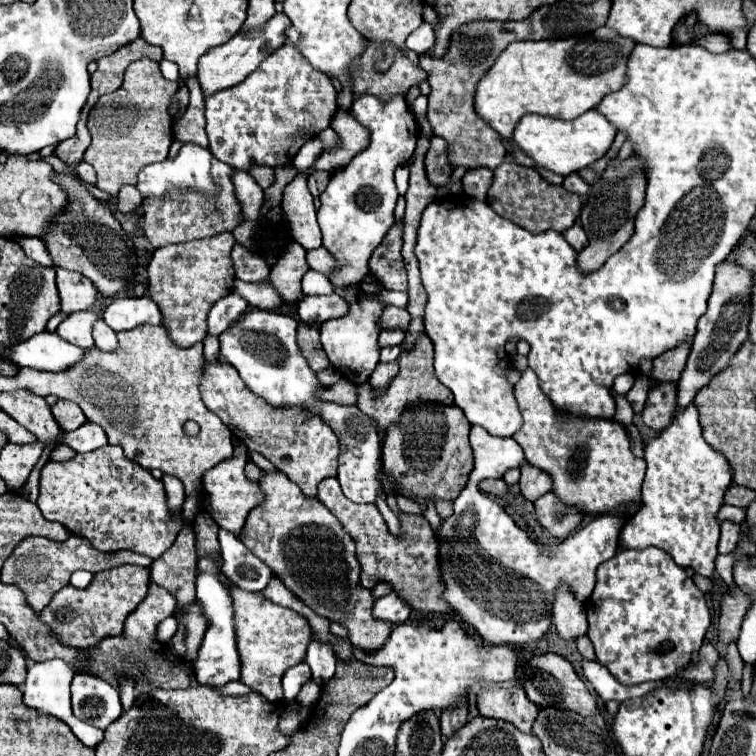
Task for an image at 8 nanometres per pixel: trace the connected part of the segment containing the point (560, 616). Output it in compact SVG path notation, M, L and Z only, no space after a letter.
M561 583L553 601L553 625L557 627L563 639L575 639L587 633L587 617L585 607L577 601L569 589L569 585Z

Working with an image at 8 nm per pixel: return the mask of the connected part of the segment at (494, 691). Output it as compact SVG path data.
M521 685L483 689L481 693L475 695L475 703L479 715L513 723L523 733L531 733L531 725L539 709L533 701L527 699Z

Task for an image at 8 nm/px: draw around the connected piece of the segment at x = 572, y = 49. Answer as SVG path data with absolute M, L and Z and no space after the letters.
M607 27L569 39L515 41L479 79L475 87L475 111L507 141L521 115L527 113L563 121L575 119L593 109L607 93L621 89L633 47L635 43L631 39L617 35Z

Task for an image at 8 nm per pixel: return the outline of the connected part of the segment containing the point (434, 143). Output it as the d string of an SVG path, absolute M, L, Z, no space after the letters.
M431 137L431 145L425 155L425 173L435 187L439 187L439 183L447 183L451 177L451 165L447 163L447 143L441 137Z

